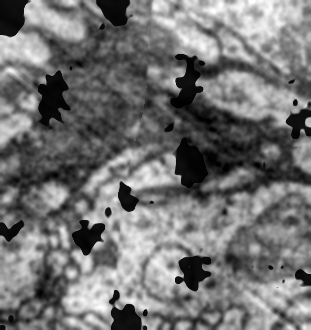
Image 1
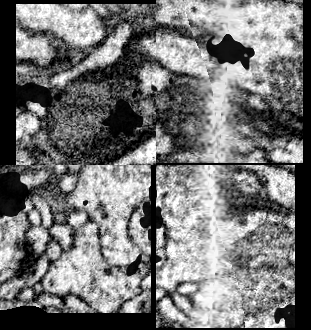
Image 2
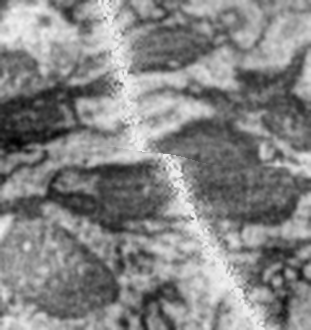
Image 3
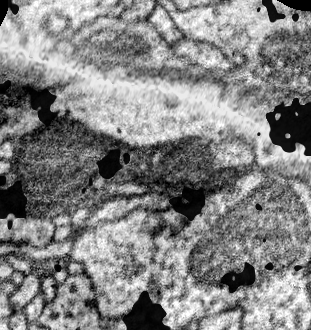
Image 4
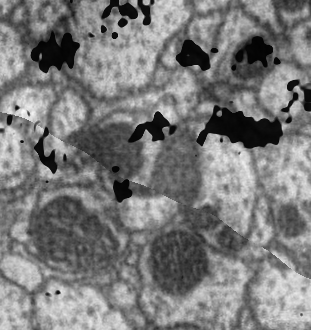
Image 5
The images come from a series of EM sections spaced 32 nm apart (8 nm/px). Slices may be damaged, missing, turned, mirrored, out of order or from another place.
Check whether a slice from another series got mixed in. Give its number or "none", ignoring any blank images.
5

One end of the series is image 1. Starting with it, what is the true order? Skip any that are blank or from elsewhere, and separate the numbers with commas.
1, 2, 3, 4

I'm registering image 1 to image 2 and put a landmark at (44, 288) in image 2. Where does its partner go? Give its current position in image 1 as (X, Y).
(63, 309)

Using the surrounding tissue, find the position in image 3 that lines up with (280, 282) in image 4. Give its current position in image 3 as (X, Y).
(26, 310)

